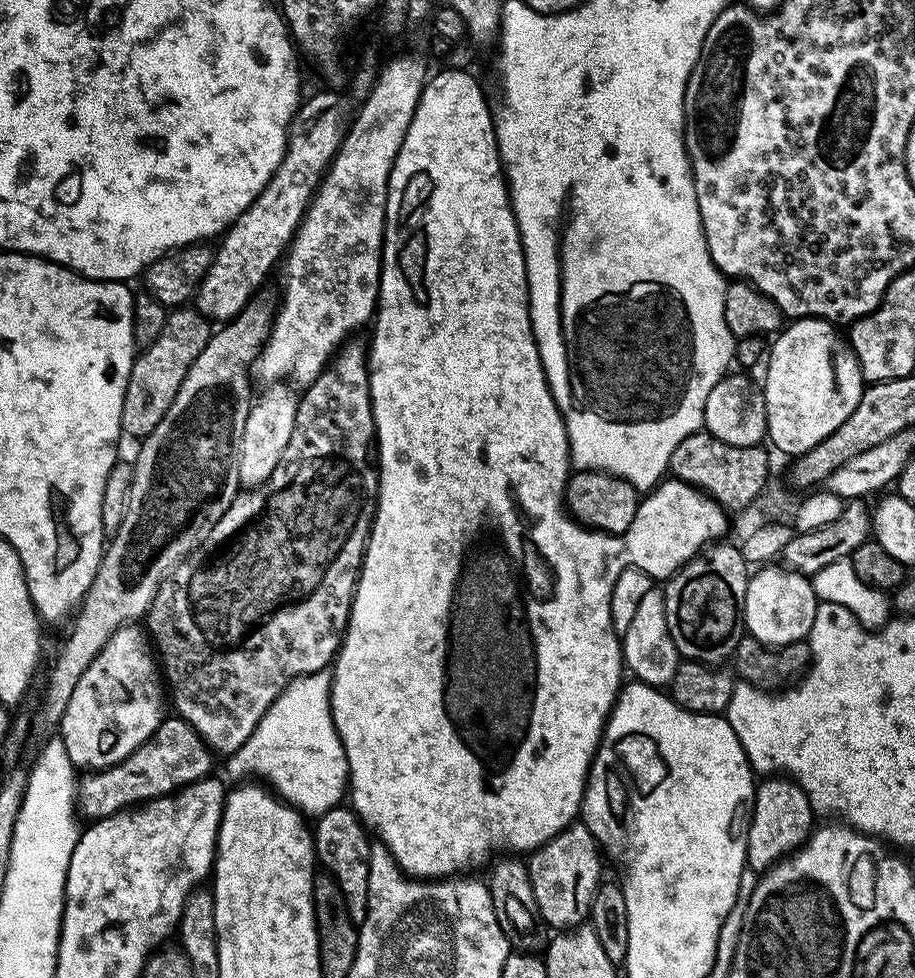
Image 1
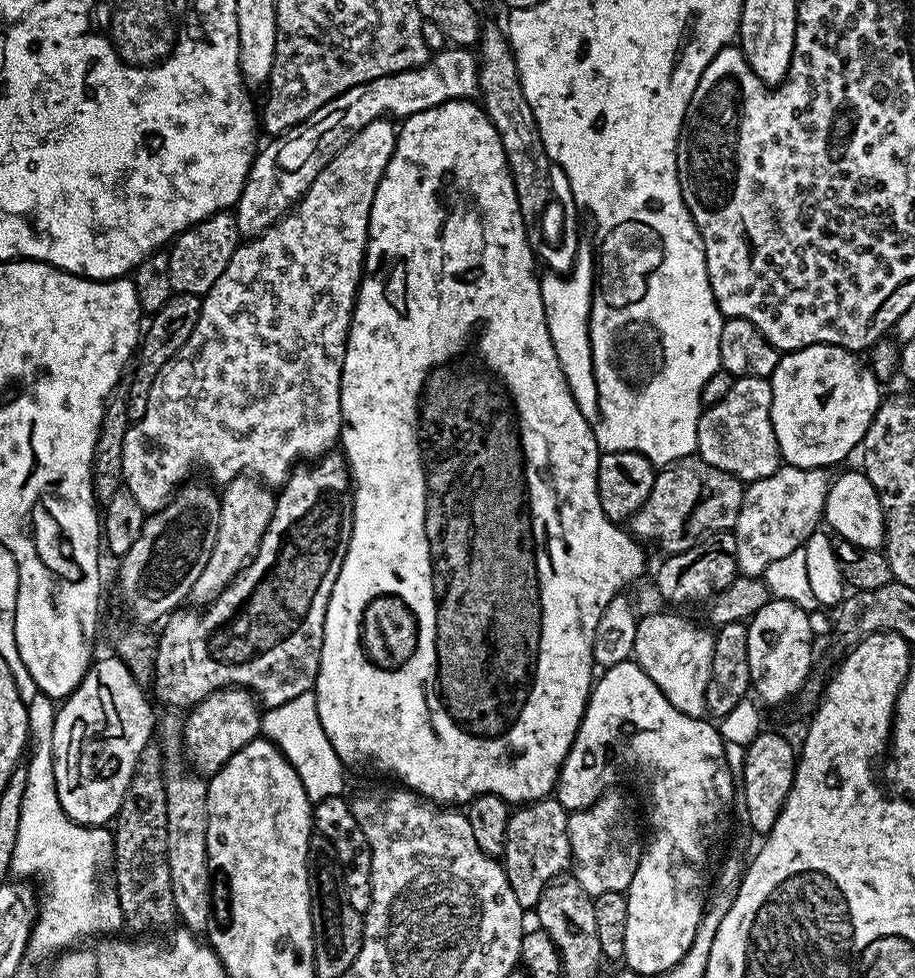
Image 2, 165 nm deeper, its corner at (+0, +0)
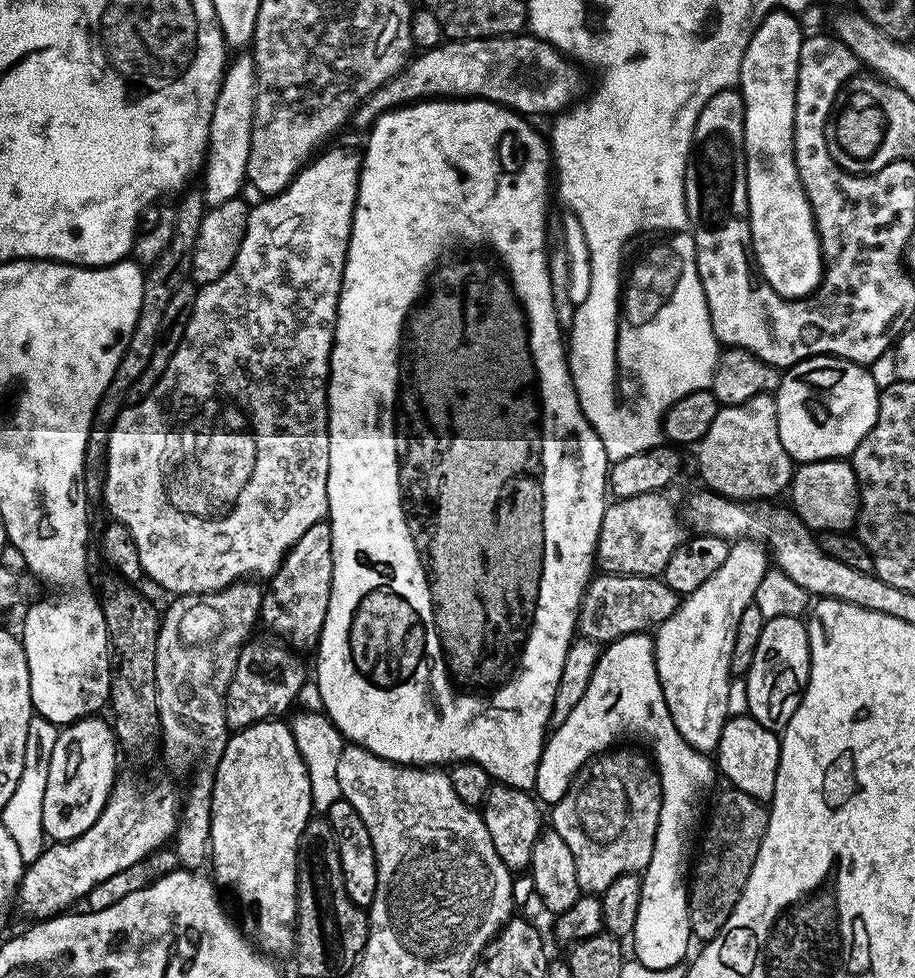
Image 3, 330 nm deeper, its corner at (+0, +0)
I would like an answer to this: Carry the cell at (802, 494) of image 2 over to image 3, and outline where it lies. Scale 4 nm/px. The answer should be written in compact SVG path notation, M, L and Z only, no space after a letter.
M749 539L735 541L728 549L726 562L698 590L687 593L678 610L655 629L654 667L670 718L674 718L678 734L699 752L715 753L722 738L722 726L729 718L727 698L734 679L734 634L738 634L742 610L753 604L755 590L769 569L770 556L763 543Z

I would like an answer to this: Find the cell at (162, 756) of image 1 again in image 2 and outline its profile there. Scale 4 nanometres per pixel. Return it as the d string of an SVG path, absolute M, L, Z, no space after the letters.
M226 688L210 694L202 702L195 704L187 716L182 724L183 753L191 771L204 778L211 778L218 770L222 770L222 766L226 766L226 762L230 762L230 758L234 758L234 754L242 750L242 746L261 735L262 708L256 697L246 688Z

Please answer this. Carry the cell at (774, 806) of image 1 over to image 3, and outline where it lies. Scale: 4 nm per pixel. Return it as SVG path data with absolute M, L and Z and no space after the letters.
M751 714L731 716L722 726L722 738L714 753L715 763L721 777L728 779L731 787L750 794L761 802L771 801L774 782L778 782L780 761L780 736L773 729L762 726Z

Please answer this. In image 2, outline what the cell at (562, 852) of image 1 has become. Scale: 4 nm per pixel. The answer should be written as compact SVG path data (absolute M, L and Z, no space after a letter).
M555 798L534 800L531 804L517 807L509 815L502 863L510 890L514 890L514 898L518 898L525 910L535 909L548 884L561 879L572 868L569 815Z

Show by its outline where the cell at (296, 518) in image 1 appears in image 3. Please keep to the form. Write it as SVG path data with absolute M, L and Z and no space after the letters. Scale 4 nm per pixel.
M326 522L310 526L310 530L306 530L306 534L302 534L302 538L298 538L296 545L286 554L279 570L267 584L264 600L260 604L259 623L265 624L273 637L293 649L315 649L326 622L332 589L332 527Z

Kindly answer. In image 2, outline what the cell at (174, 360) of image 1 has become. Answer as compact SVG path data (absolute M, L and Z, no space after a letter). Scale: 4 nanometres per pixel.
M181 292L173 294L147 321L146 327L142 332L142 339L138 344L138 359L135 361L136 373L133 374L132 380L128 384L128 418L129 421L135 422L146 414L146 402L150 398L152 383L156 381L156 375L164 369L165 364L169 364L178 354L178 350L190 338L194 326L198 326L198 314L200 313L201 297L194 294L182 294Z

